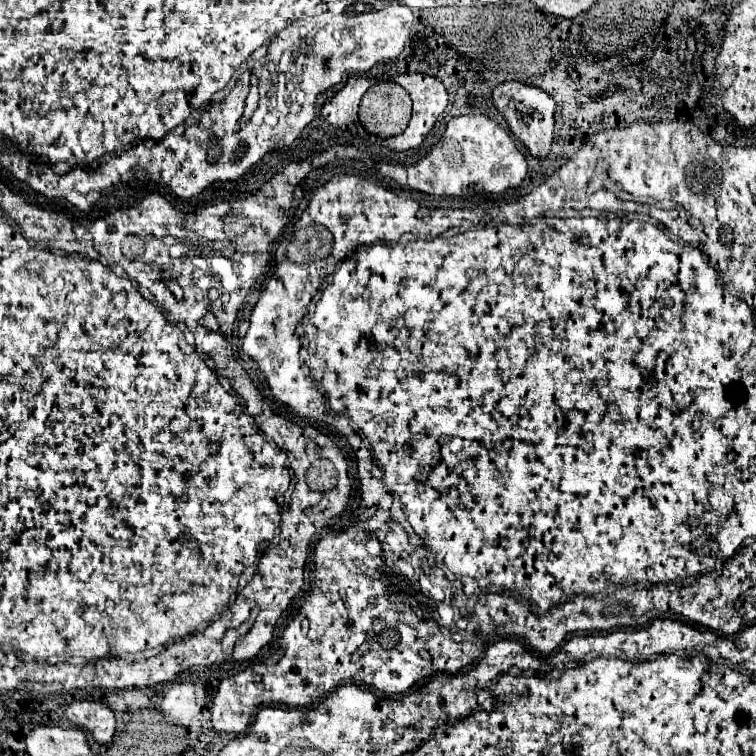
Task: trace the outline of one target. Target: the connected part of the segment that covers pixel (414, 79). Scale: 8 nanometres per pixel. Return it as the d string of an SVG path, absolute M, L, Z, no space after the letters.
M422 73L398 75L394 77L394 81L402 85L412 97L414 109L412 109L412 119L406 127L406 145L410 143L412 147L416 147L432 131L434 123L446 109L448 93L438 79Z

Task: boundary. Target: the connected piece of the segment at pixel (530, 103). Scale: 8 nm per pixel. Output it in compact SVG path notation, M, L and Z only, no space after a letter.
M506 81L502 85L498 85L492 93L494 97L494 105L496 109L504 115L504 119L508 121L512 133L526 145L526 149L538 157L544 159L550 153L552 141L554 141L554 101L548 93L544 93L538 87L520 83L520 81Z

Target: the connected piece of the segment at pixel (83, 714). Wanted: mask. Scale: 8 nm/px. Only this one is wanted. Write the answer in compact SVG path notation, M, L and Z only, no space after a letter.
M74 701L66 709L66 717L86 729L98 743L108 743L114 735L114 713L98 701Z

